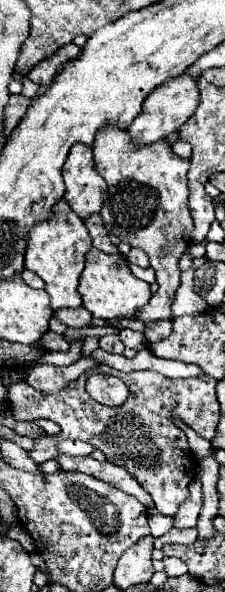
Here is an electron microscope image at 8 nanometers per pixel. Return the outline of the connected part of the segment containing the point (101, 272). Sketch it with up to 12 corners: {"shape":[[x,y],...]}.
{"shape":[[87,253],[77,291],[97,319],[133,315],[149,283],[123,255]]}

